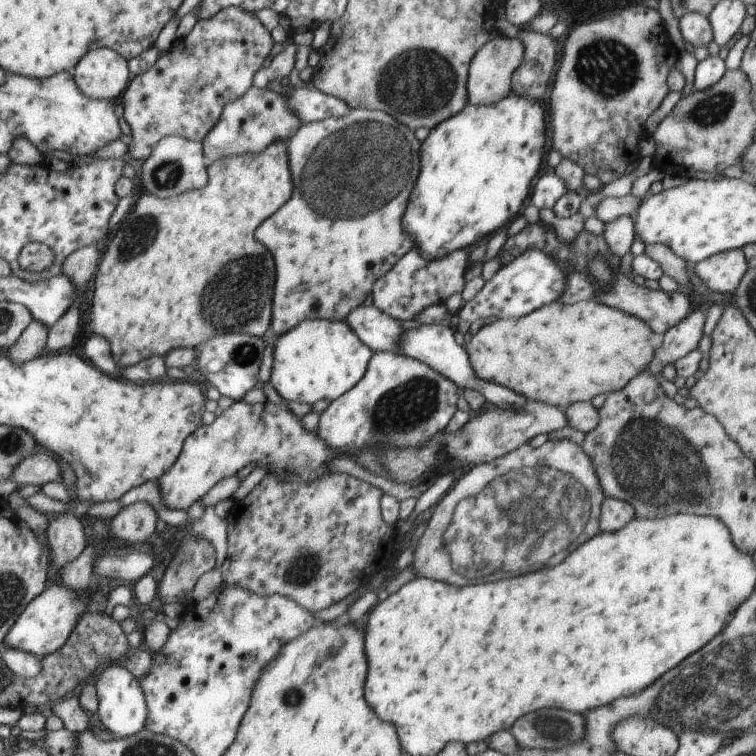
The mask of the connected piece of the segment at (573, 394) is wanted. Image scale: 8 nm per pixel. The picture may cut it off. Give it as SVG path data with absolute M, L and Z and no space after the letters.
M594 300L574 304L554 301L518 320L496 320L483 325L466 344L467 356L480 379L509 388L524 398L565 408L580 401L591 401L598 394L622 390L652 362L655 349L650 343L651 328L638 317Z

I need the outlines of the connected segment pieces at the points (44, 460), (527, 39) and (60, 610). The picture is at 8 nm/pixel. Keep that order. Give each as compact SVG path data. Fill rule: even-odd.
M36 452L25 458L14 470L11 476L18 485L32 484L41 488L47 482L61 482L60 467L52 456Z
M521 32L518 38L524 43L525 55L522 65L514 72L512 92L528 98L546 98L550 76L558 64L558 41L539 32Z
M54 584L46 588L25 608L17 623L13 624L4 645L35 654L39 658L56 652L68 640L80 617L88 612L90 594L88 588L78 593L65 584Z

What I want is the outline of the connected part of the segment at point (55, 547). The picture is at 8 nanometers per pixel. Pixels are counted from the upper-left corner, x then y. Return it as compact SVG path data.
M68 511L54 515L49 520L45 533L51 550L51 562L57 570L75 560L86 546L80 519Z

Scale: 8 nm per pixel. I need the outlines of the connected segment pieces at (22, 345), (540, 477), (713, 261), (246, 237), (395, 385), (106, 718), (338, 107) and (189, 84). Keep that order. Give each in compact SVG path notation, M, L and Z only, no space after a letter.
M33 319L28 330L9 348L8 356L16 365L36 358L46 347L48 333L49 328L45 324Z
M570 439L548 440L538 448L522 445L492 462L475 465L451 485L426 514L428 525L410 567L414 567L417 577L456 586L468 584L468 576L470 580L474 576L498 580L494 572L527 574L550 568L600 532L599 516L605 498L597 472L582 446Z
M736 248L697 262L694 270L711 291L733 294L747 271L746 262L744 251Z
M276 140L272 144L269 144L268 147L265 148L264 151L259 152L258 154L248 154L248 155L234 155L231 157L226 157L224 159L215 160L213 163L209 164L207 167L207 171L209 174L208 182L206 183L206 188L196 189L193 191L183 192L178 196L168 197L168 198L160 198L154 196L153 194L142 194L138 199L134 200L134 204L131 210L126 214L127 217L123 218L123 220L116 226L116 234L114 234L114 238L109 241L109 249L104 251L104 255L102 256L102 262L98 265L98 270L96 273L96 279L94 280L94 292L92 292L92 304L88 303L86 306L88 309L90 308L90 320L89 317L84 316L82 321L82 328L87 331L88 335L100 335L104 336L110 344L112 344L112 356L114 356L114 360L120 364L120 366L132 366L132 364L136 364L136 362L140 362L140 360L146 360L146 358L150 358L150 356L164 356L168 350L172 350L172 348L196 348L202 340L210 340L212 336L221 335L224 333L246 333L247 335L264 337L266 331L269 330L271 326L271 312L273 309L273 296L275 295L275 280L276 280L276 271L275 271L275 262L272 262L272 256L270 256L270 252L254 238L254 230L270 216L270 214L274 214L290 196L292 196L292 180L293 176L291 175L291 170L289 169L289 156L287 153L287 142L283 140Z
M378 351L371 356L364 376L348 392L333 400L321 414L317 434L331 448L334 457L347 455L371 473L393 480L377 460L383 450L390 447L421 447L432 440L454 416L460 394L456 384L427 364L400 353Z
M114 662L96 675L98 710L95 719L108 727L114 736L127 737L145 728L147 704L139 680L123 662Z
M311 83L304 87L290 87L290 94L284 98L301 124L319 121L326 117L339 117L351 110L343 100L327 95Z
M238 7L223 8L209 19L198 19L190 34L175 40L154 66L142 75L133 76L122 94L122 114L132 133L132 140L127 145L130 156L144 162L152 154L154 145L170 135L202 143L226 104L234 102L253 85L254 75L271 53L274 43L270 31L256 15Z

